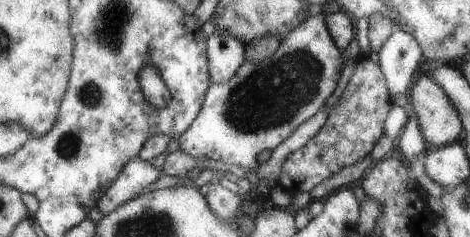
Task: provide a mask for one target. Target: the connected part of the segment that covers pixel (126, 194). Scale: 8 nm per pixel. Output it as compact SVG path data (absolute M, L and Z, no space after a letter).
M138 157L130 159L124 164L116 179L108 186L106 191L96 201L96 209L102 215L110 213L116 209L124 201L136 196L142 189L146 189L148 185L152 185L158 175L160 169L151 166L148 160L141 160Z

